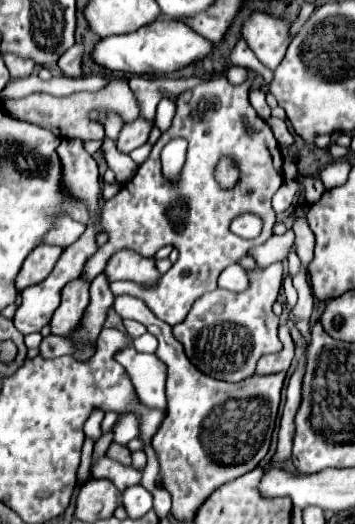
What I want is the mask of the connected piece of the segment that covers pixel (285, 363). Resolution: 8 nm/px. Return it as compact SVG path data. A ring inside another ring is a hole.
M285 324L279 326L279 338L283 342L283 350L277 354L267 354L257 362L257 374L277 374L277 372L287 372L293 360L293 352L295 352L295 344L291 340L289 328Z

